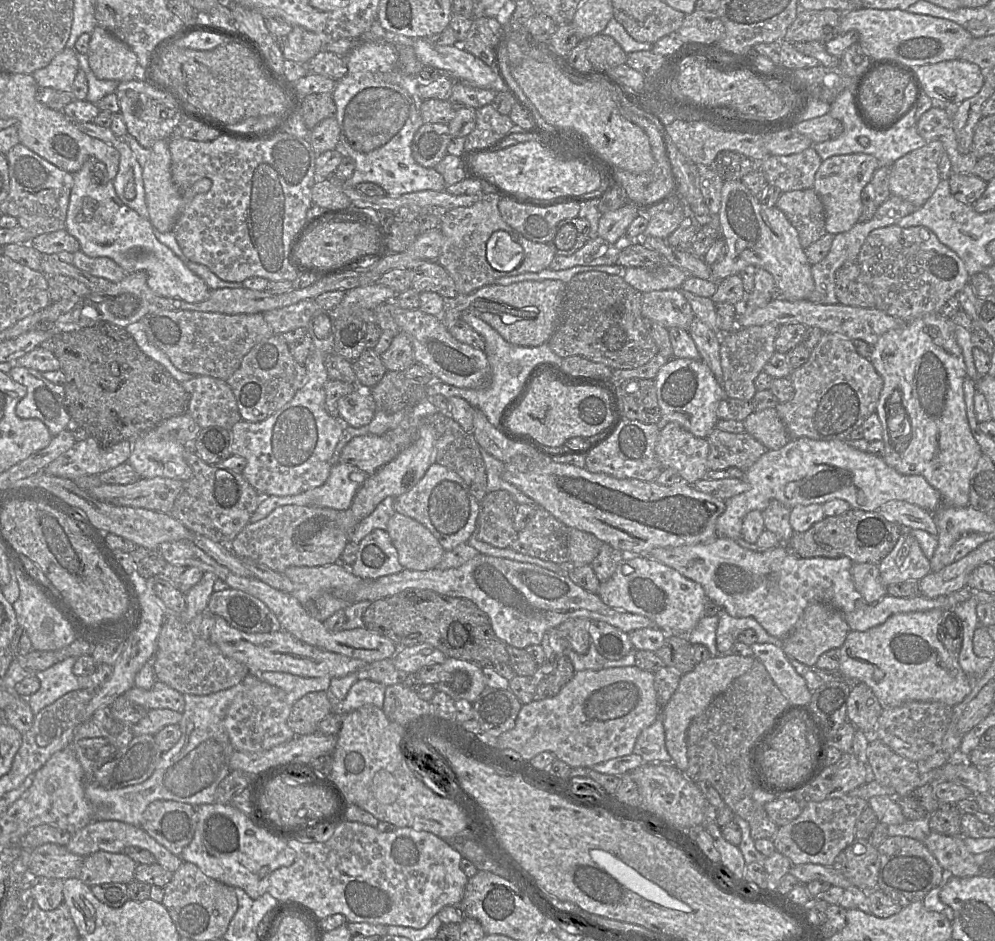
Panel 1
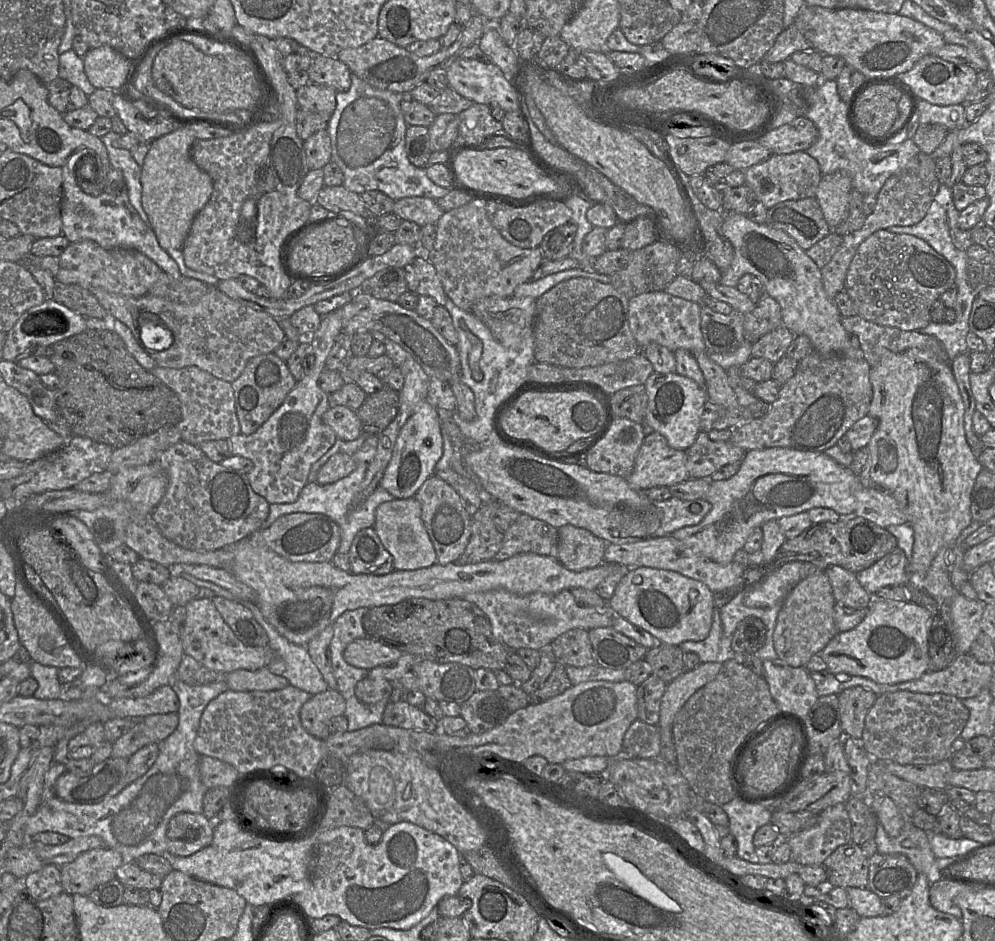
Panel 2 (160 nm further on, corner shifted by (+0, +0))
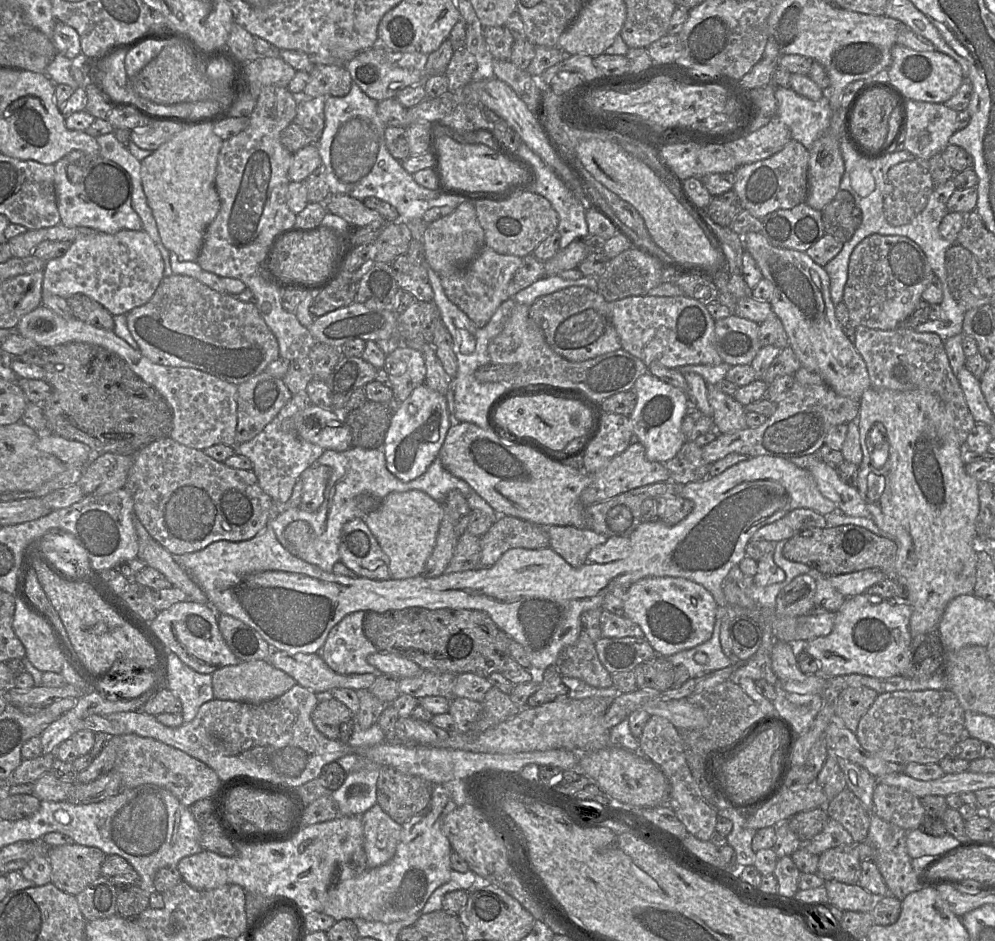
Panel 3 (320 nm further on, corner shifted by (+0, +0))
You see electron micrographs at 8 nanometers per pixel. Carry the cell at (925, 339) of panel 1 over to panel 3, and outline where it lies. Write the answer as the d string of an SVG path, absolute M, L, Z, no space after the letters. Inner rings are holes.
M870 387L860 399L860 410L857 417L857 424L860 433L860 445L862 449L862 462L858 470L858 486L860 496L865 502L870 513L870 518L877 527L885 534L885 537L893 540L897 545L896 571L899 575L899 582L906 592L907 603L912 607L912 615L909 622L909 631L912 638L920 634L925 634L937 630L938 624L943 616L947 604L957 596L973 594L976 584L977 553L974 550L974 539L977 536L976 519L979 513L978 481L969 476L965 471L965 464L961 459L961 445L953 425L951 415L945 410L940 400L927 392L921 390L900 392L893 390L877 391ZM876 422L881 422L887 432L889 444L888 458L881 469L876 469L872 465L871 455L867 447L867 436Z

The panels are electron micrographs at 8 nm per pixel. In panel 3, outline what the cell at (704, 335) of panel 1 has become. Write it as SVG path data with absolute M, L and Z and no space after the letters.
M708 385L708 400L713 410L715 430L718 433L732 433L747 428L746 409L733 396L723 393L716 385Z

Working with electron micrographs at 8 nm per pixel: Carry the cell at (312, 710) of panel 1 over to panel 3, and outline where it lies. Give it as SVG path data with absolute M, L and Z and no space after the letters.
M332 698L317 703L312 712L311 719L317 730L329 739L339 739L340 725L353 718L350 709Z

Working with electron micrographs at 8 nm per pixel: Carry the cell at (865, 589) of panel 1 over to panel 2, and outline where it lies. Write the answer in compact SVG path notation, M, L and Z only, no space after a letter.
M830 566L824 572L832 586L836 603L856 610L870 606L874 596L861 586L856 573L841 566Z

